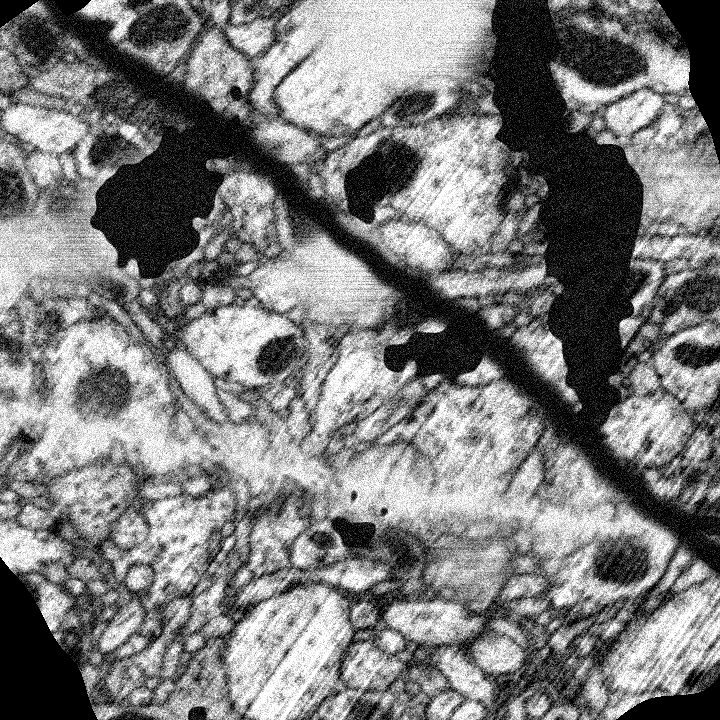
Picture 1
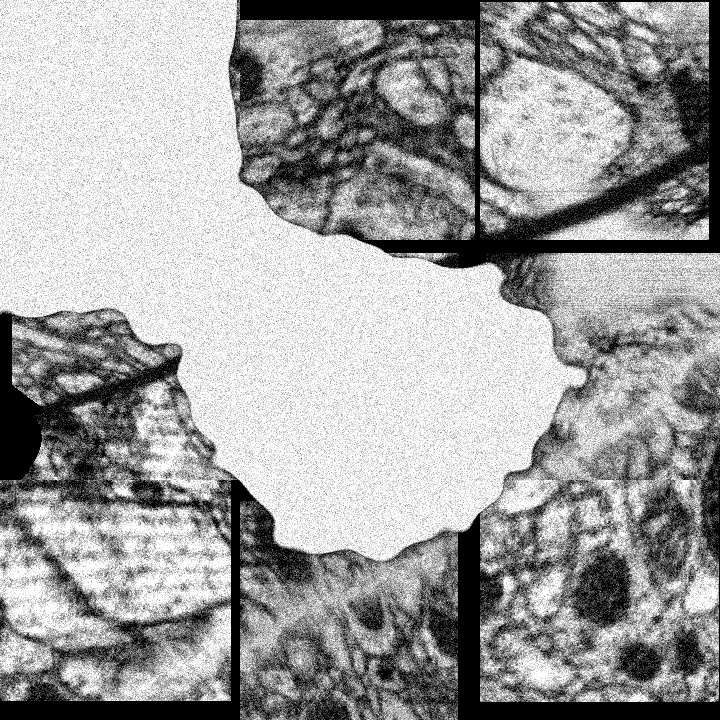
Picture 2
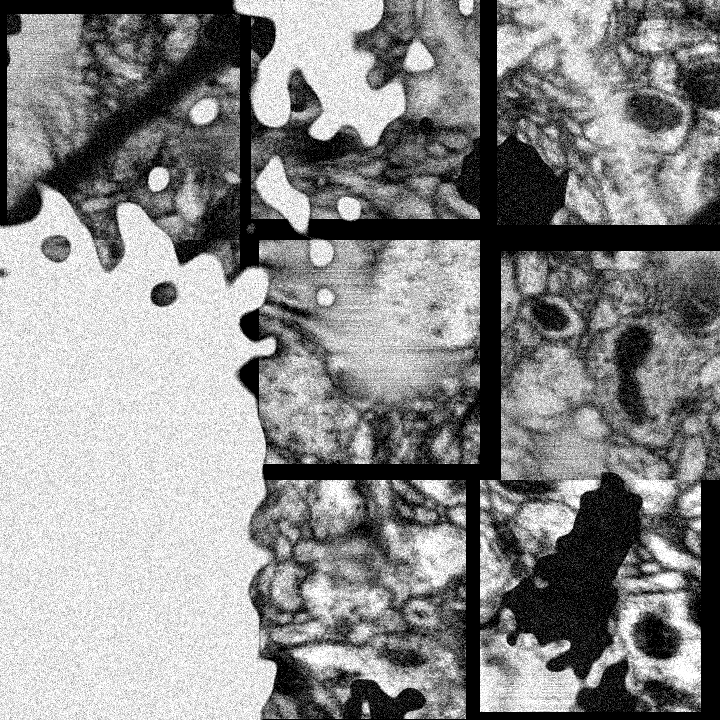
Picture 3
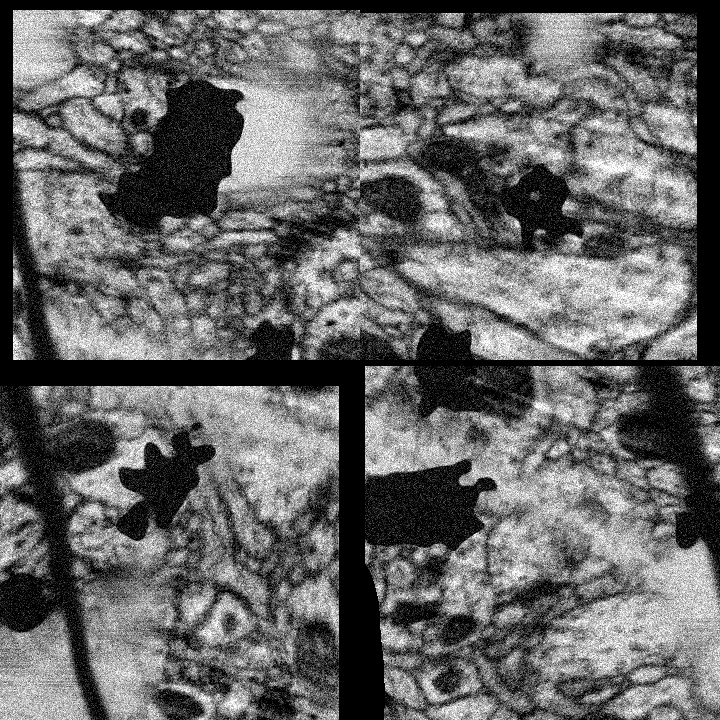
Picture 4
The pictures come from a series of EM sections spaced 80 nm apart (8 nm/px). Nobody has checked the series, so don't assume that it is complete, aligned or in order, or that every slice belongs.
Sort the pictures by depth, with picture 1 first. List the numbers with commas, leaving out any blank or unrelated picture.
1, 2, 4, 3

